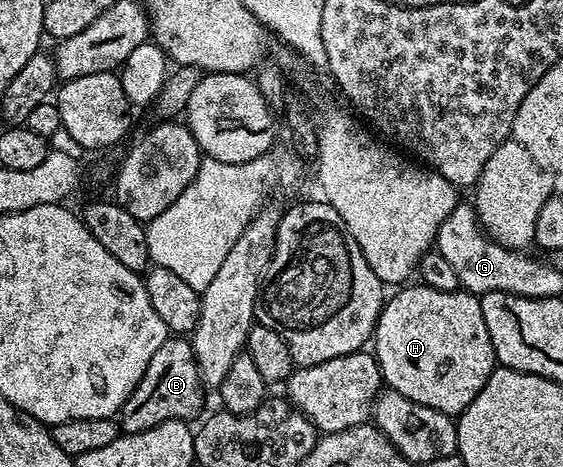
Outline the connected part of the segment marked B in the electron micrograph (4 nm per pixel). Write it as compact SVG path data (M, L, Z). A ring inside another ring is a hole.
M170 338L155 350L143 378L135 390L125 399L119 413L119 428L122 433L151 430L168 420L192 421L192 416L201 408L200 368L196 362L190 341L185 338Z

